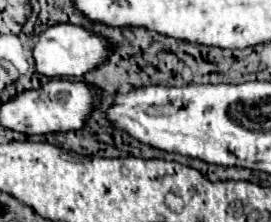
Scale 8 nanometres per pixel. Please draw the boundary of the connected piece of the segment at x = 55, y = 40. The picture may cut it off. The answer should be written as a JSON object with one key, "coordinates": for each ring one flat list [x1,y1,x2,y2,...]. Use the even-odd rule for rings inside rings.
{"coordinates":[[58,24,58,26,46,28,38,36,38,42,32,48,36,72,42,76,48,76,48,78,82,76,82,74,94,70,96,66,100,66,102,62,106,62,108,54,110,54,110,48,102,36,88,32,82,26,72,26,72,24]]}

